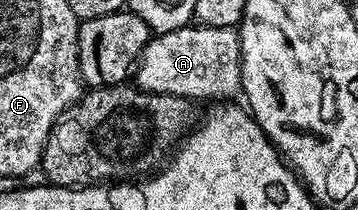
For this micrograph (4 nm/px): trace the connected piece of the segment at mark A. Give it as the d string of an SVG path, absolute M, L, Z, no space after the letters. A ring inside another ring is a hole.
M186 26L154 35L135 65L135 84L143 92L184 96L194 102L229 102L241 92L241 37L237 28Z

